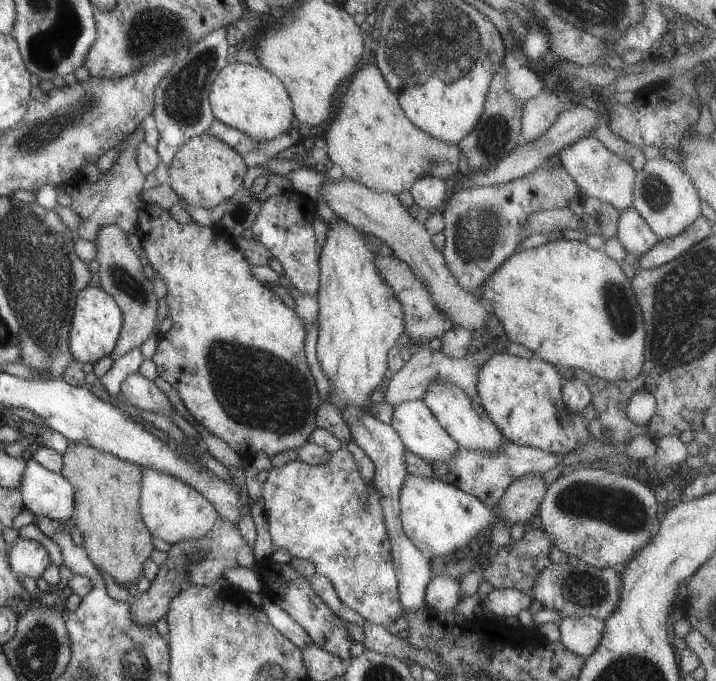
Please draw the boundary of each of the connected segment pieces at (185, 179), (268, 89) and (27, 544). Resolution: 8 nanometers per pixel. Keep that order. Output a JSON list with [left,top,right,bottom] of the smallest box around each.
[[167,133,246,208],[209,63,293,141],[8,537,52,582]]

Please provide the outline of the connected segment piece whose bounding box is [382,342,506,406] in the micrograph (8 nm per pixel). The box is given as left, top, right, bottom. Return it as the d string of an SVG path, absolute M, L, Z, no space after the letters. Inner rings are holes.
M490 342L486 348L480 348L476 352L465 353L462 358L450 358L442 351L431 349L428 345L420 348L412 358L406 357L405 365L401 370L394 373L388 386L384 388L384 398L382 402L398 405L406 400L414 400L424 398L426 388L434 382L434 380L446 380L454 386L458 386L460 390L464 390L470 398L474 399L477 394L477 380L481 366L496 352L501 351L506 342Z

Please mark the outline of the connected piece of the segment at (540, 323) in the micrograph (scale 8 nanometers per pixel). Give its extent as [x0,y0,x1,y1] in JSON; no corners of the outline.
[480,239,646,381]

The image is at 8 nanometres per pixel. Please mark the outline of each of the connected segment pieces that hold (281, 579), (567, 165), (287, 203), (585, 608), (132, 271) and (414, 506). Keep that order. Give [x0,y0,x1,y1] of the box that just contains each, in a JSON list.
[[255,556,353,664],[558,135,637,212],[252,192,319,294],[533,563,620,620],[96,224,158,359],[398,475,498,560]]

